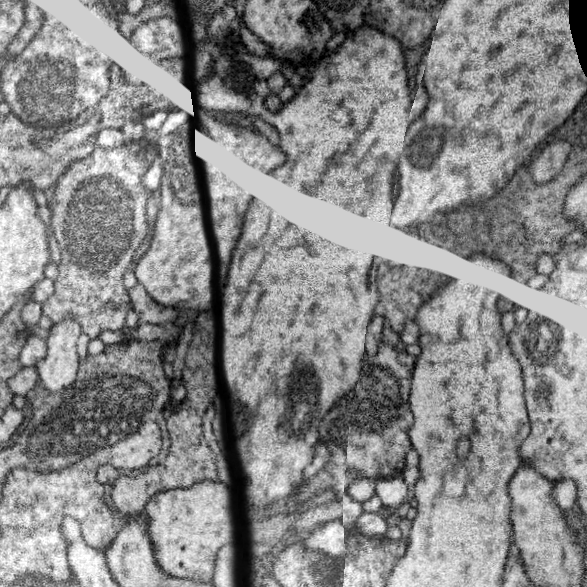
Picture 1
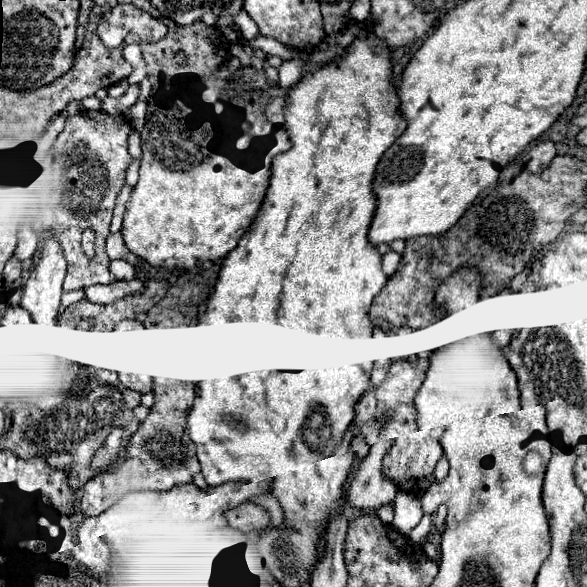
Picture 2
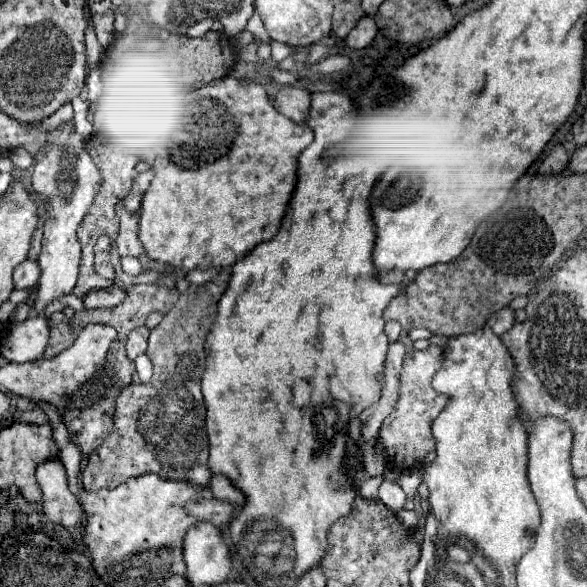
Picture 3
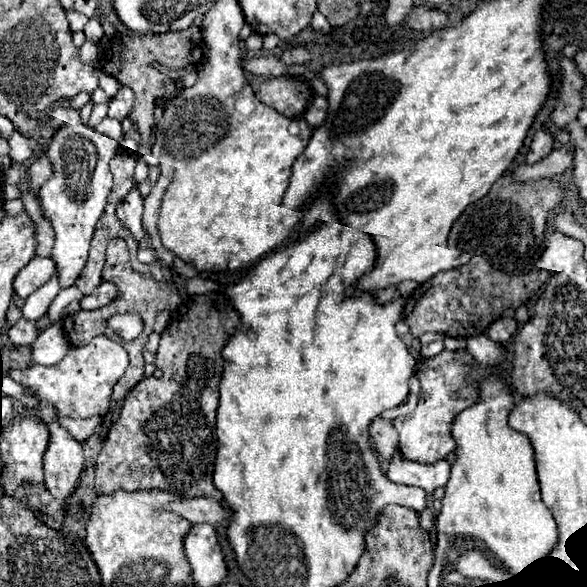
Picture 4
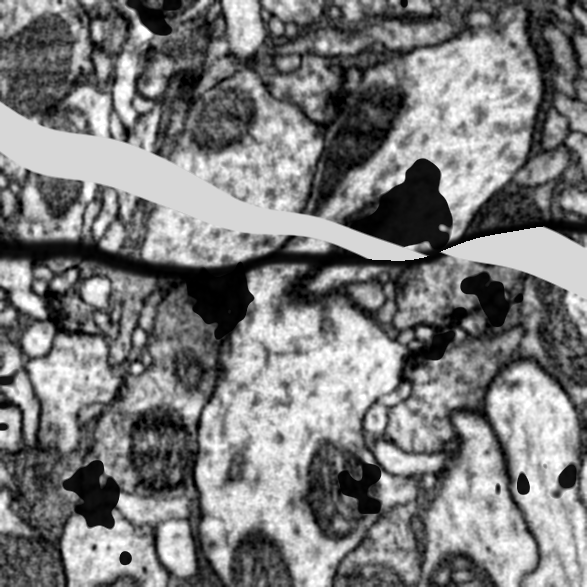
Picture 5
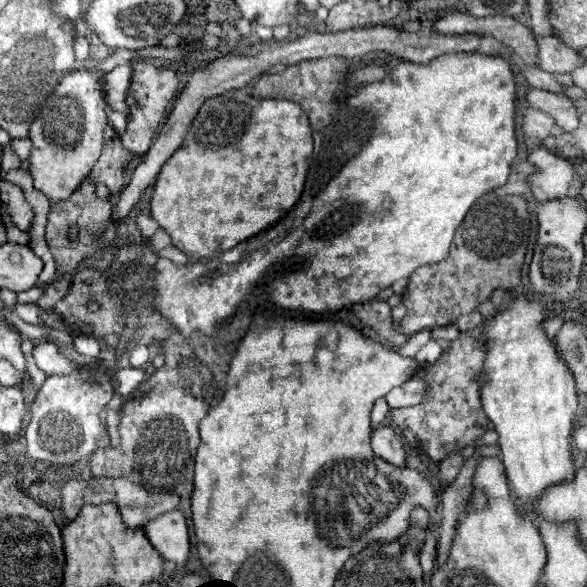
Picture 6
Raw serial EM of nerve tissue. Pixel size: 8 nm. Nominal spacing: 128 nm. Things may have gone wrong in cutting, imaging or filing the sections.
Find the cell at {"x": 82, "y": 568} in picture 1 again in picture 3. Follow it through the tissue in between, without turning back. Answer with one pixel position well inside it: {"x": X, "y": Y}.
{"x": 61, "y": 506}

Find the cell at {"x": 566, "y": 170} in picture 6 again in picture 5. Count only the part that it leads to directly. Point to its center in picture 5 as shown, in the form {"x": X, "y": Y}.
{"x": 572, "y": 200}

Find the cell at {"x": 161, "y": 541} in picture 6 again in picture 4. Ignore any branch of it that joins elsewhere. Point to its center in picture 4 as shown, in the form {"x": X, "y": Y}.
{"x": 209, "y": 567}

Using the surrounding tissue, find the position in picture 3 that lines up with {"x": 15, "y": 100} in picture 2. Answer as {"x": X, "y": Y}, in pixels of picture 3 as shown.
{"x": 30, "y": 117}

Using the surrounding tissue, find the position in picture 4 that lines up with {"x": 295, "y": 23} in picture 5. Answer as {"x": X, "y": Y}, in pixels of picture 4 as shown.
{"x": 275, "y": 29}

